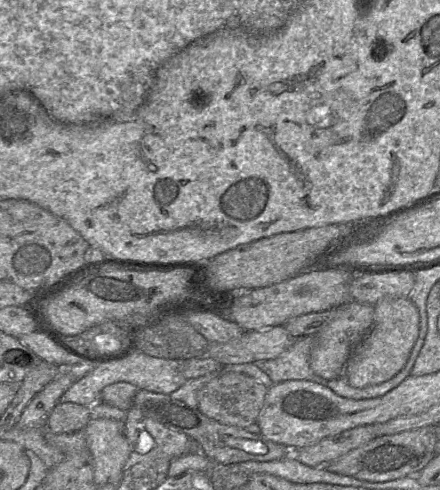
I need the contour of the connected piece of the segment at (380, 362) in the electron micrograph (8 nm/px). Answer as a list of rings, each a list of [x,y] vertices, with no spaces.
[[[385,297],[374,305],[374,323],[367,336],[349,357],[343,378],[354,388],[384,383],[407,363],[419,336],[420,316],[410,298]]]

